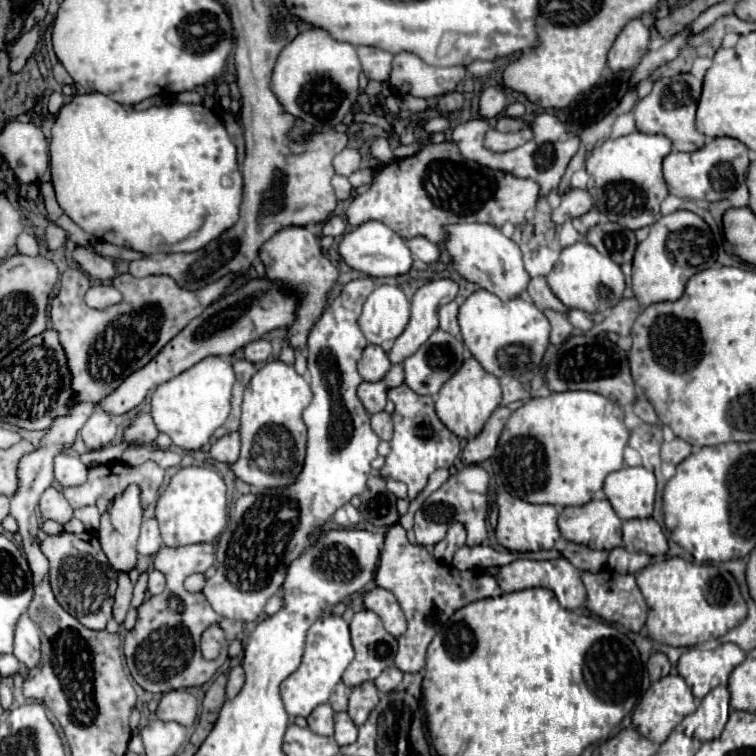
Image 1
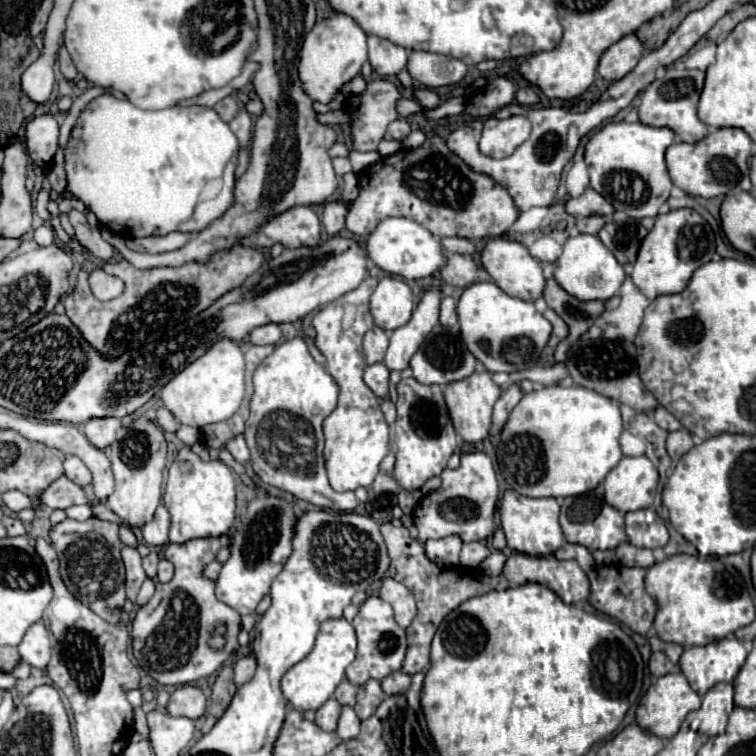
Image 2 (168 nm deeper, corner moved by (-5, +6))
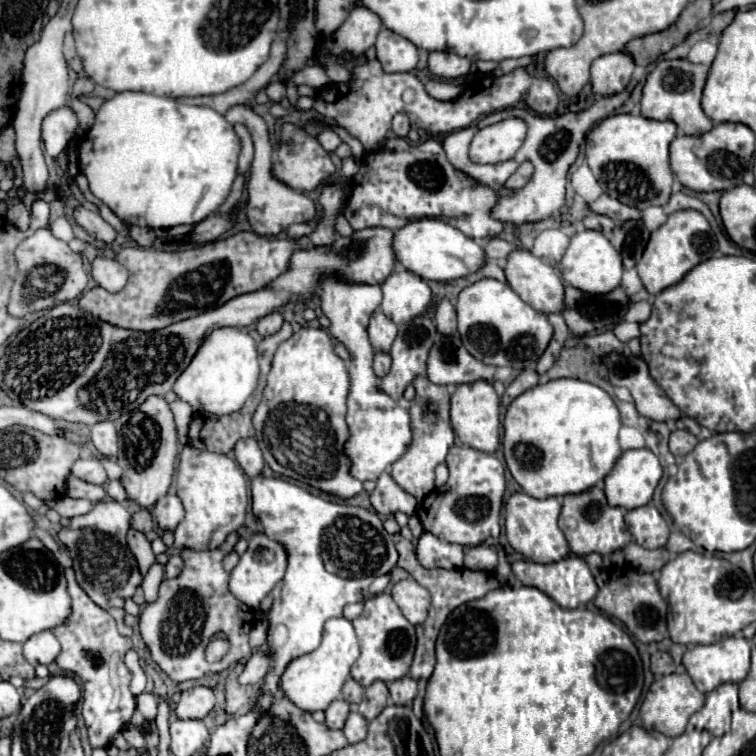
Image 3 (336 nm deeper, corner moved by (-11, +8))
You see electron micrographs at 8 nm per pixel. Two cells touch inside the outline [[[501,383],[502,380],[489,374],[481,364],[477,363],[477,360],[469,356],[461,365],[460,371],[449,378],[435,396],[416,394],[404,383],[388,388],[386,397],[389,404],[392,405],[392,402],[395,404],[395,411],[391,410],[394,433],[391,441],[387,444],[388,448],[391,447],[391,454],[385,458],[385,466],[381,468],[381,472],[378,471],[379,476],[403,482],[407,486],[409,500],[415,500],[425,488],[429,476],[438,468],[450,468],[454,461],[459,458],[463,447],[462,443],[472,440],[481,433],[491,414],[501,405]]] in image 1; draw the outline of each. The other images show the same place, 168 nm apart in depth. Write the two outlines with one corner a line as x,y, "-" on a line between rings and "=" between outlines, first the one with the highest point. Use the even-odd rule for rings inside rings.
469,356
461,365
460,371
449,378
435,395
434,403
438,418
462,443
472,440
481,433
491,414
501,405
501,383
502,380
489,374
477,360
=
407,384
388,388
386,397
389,404
395,404
392,409
392,420
394,422
394,433
388,448
391,454
385,458
385,466
378,474
382,478
397,480
407,486
407,496
410,501
415,500
435,470
438,468
450,468
454,461
459,458
463,444
460,439
447,429
447,426
438,418
434,397
431,395
420,395
413,392

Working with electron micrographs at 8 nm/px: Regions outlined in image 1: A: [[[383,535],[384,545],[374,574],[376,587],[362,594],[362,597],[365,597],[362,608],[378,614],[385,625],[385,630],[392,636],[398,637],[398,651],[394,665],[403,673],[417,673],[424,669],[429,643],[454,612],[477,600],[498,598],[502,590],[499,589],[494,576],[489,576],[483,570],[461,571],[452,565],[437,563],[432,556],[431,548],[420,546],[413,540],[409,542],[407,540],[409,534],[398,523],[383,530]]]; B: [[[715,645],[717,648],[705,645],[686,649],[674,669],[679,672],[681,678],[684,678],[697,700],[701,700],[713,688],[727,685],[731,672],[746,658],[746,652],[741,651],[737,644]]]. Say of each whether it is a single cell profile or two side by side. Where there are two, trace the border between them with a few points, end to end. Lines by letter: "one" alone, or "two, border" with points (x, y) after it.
A: two, border (376, 586), (388, 589), (395, 596), (403, 612), (407, 627), (397, 636)
B: one

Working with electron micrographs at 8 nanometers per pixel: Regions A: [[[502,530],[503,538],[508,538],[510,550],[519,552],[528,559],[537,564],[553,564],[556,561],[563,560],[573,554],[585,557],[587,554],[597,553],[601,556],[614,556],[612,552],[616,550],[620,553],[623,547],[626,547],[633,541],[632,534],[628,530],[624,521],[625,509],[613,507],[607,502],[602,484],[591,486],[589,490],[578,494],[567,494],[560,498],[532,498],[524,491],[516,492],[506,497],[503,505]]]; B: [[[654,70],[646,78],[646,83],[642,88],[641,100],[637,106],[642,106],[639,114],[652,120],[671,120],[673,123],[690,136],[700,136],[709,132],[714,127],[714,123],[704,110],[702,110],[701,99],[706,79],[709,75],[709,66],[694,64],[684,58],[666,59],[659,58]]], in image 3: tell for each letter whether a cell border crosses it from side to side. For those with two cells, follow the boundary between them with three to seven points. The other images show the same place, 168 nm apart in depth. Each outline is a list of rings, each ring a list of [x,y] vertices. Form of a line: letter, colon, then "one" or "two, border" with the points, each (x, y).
A: two, border (561, 500), (557, 524), (567, 541), (570, 553)
B: one

